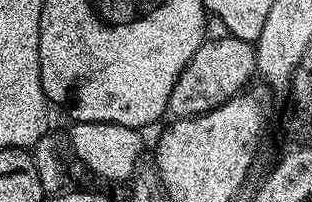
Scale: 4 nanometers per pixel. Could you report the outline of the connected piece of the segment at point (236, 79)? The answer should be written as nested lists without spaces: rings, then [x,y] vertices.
[[[230,37],[202,42],[187,68],[183,68],[179,80],[175,80],[175,88],[171,88],[168,113],[173,114],[174,119],[194,118],[206,110],[222,106],[254,81],[256,65],[257,55],[252,42]]]

